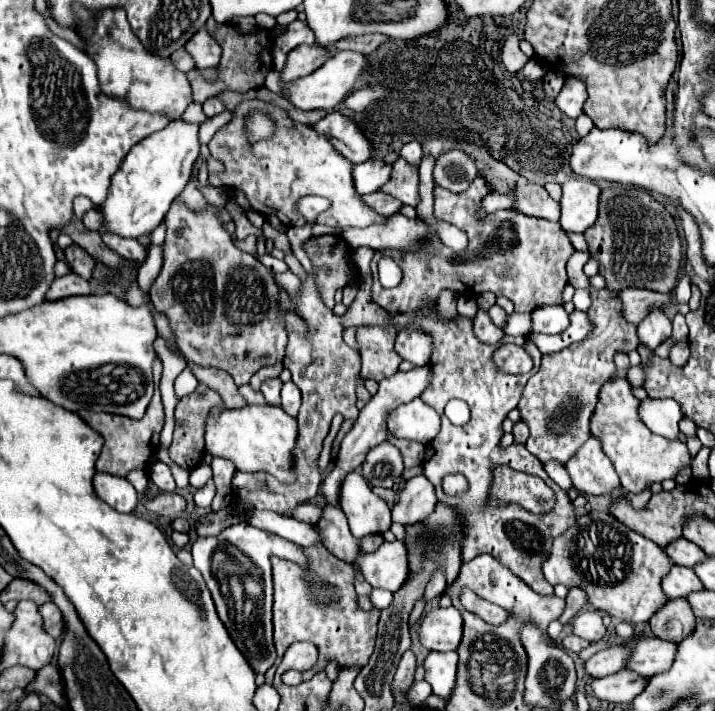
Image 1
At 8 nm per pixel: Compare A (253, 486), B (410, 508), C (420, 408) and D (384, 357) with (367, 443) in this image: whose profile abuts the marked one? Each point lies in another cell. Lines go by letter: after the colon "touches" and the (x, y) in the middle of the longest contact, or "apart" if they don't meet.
A: touches (319, 486)
B: apart
C: touches (396, 407)
D: touches (388, 377)

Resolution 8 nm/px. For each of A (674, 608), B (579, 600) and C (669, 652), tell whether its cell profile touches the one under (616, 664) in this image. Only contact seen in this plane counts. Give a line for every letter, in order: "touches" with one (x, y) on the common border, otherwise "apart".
A: apart
B: apart
C: touches (629, 657)

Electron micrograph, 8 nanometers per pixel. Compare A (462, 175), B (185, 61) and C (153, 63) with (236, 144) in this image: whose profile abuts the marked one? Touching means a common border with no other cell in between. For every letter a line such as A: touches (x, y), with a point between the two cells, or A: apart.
A: apart
B: apart
C: apart

